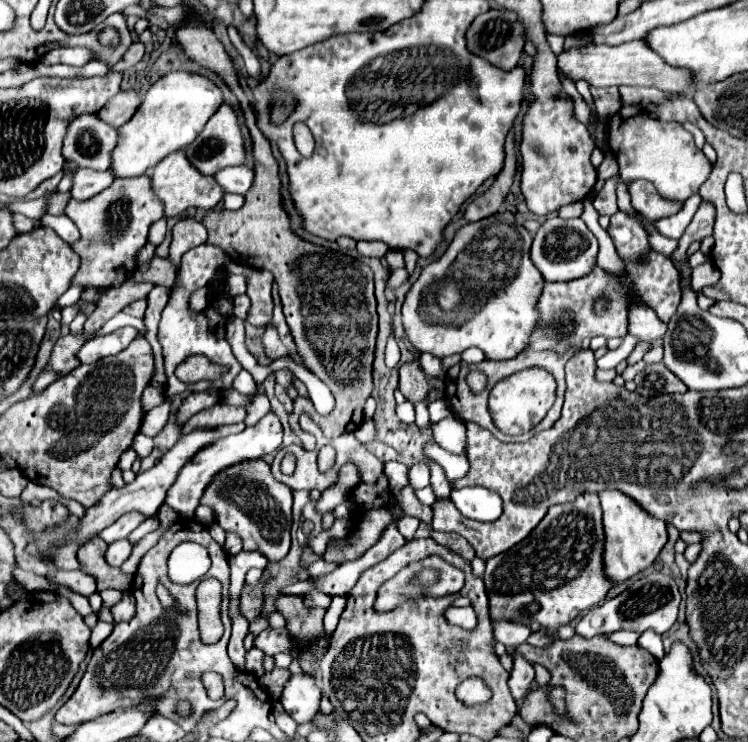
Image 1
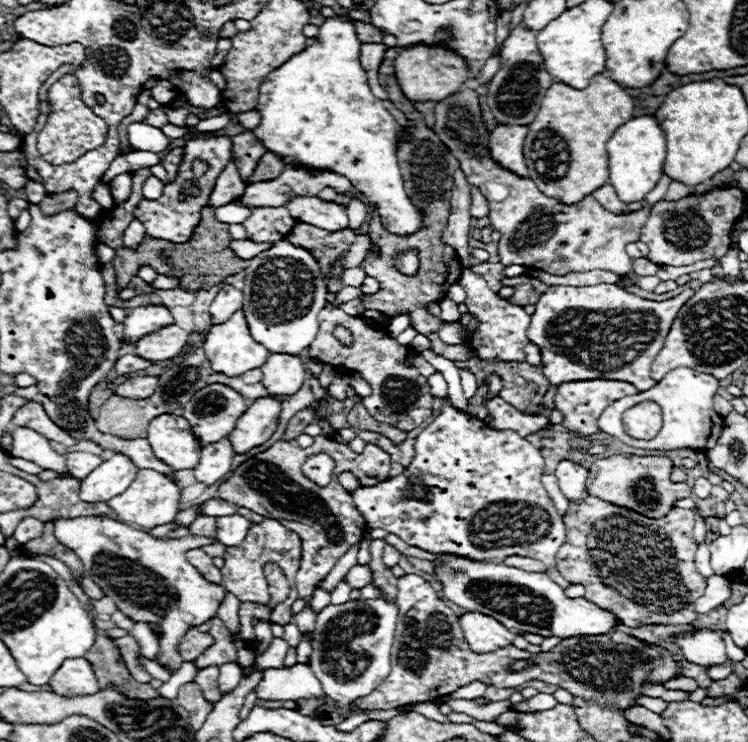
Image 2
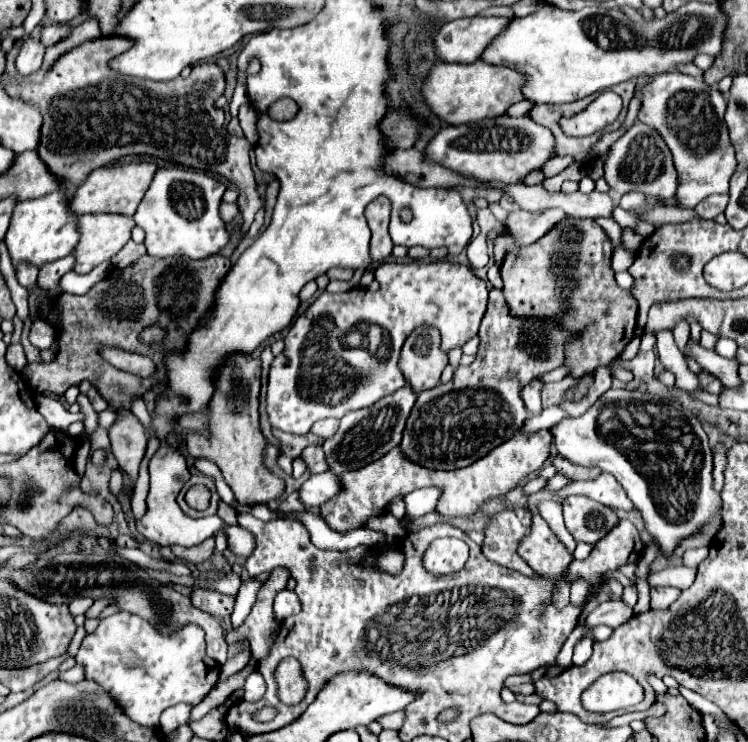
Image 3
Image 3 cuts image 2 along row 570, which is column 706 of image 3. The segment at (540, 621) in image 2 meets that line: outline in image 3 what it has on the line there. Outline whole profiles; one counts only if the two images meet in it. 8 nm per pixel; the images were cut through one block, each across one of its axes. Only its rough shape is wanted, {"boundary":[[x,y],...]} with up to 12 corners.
{"boundary":[[610,388],[550,432],[618,480],[666,558],[722,508],[708,436]]}

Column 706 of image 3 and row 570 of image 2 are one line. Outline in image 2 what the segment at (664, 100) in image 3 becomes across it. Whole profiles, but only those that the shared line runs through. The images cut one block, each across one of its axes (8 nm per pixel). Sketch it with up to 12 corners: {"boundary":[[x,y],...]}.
{"boundary":[[108,516],[56,518],[56,540],[126,616],[160,624],[158,660],[226,592],[186,552]]}

